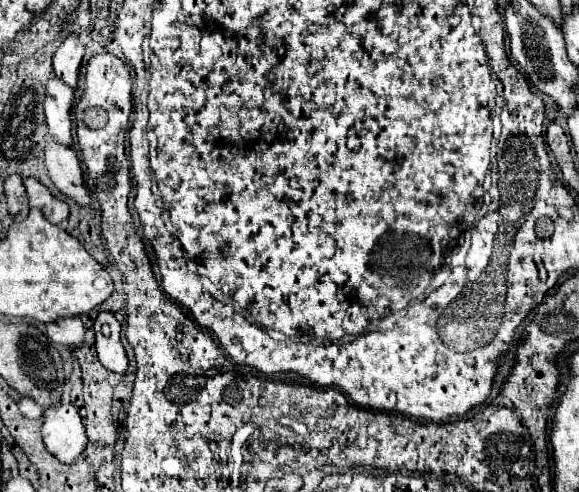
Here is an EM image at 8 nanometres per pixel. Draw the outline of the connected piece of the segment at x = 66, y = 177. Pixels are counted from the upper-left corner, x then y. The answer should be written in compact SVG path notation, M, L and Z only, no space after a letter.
M49 136L47 146L45 146L45 166L49 170L53 184L65 196L73 198L81 206L91 204L89 194L83 186L83 172L81 172L79 160L69 146L65 146L65 144L61 144Z

